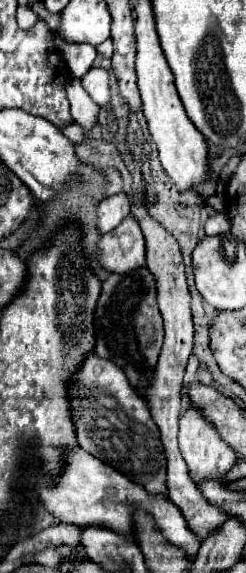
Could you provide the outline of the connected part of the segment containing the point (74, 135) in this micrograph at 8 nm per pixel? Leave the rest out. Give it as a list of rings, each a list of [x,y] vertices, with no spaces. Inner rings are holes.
[[[73,122],[61,129],[61,132],[69,138],[74,144],[81,143],[85,139],[85,135],[83,132],[82,127],[76,123]]]

